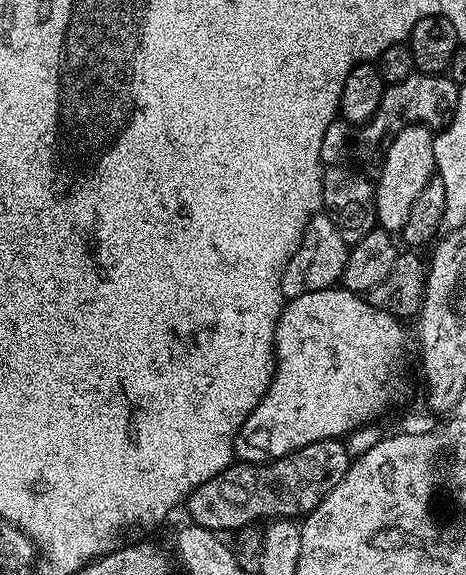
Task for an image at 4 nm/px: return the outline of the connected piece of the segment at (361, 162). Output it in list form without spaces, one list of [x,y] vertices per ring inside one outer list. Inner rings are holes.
[[[402,83],[391,84],[382,94],[382,104],[377,114],[369,122],[357,127],[340,119],[331,120],[325,128],[321,145],[323,166],[322,200],[323,206],[337,224],[341,236],[348,245],[359,243],[368,232],[375,228],[374,218],[374,169],[368,166],[383,141],[402,129],[403,126],[421,123],[434,125],[434,115],[418,115],[422,107],[394,107],[402,103]]]

